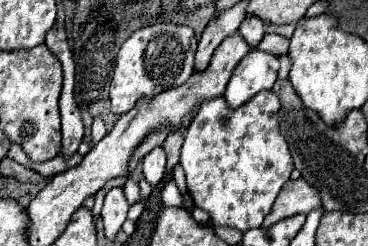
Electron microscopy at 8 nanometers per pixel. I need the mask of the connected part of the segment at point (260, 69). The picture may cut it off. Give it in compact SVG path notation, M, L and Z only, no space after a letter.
M252 49L244 57L244 61L240 61L240 65L236 67L236 71L228 81L228 87L224 93L228 107L236 109L244 101L252 99L256 93L264 89L272 89L272 85L278 79L278 67L280 63L276 55Z

